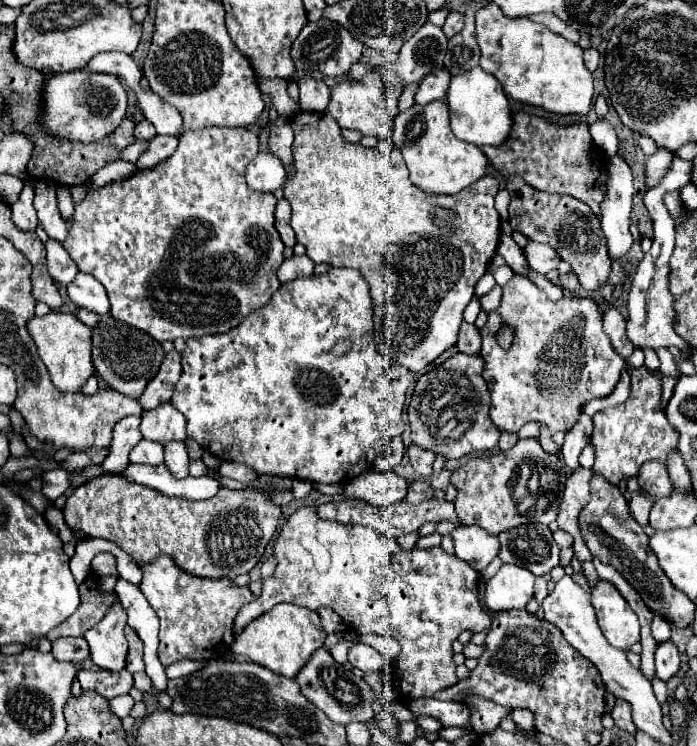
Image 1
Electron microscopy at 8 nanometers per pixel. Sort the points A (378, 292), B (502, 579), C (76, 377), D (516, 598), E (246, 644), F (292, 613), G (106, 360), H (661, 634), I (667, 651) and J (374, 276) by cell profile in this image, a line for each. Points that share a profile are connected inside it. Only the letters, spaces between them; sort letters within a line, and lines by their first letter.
A J
B D
C
E F
G
H
I

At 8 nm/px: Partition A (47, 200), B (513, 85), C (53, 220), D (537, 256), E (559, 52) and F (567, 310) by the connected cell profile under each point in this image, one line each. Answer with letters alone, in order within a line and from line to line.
A C
B E
D
F

